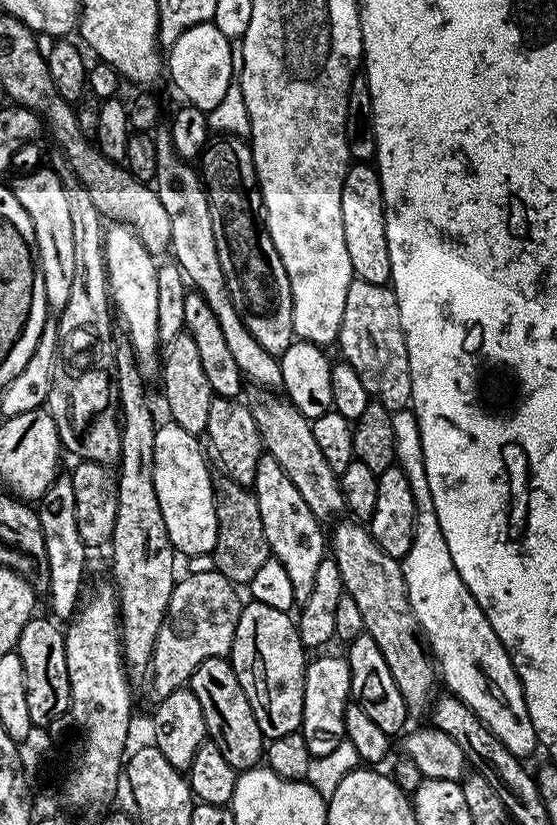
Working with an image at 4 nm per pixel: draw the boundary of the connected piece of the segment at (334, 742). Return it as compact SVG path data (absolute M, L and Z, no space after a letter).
M320 656L304 669L304 705L299 732L306 738L306 750L314 756L330 754L346 739L344 719L350 708L350 670L347 659L340 656Z

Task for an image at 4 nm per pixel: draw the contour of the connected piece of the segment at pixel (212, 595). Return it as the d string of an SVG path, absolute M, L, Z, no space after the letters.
M215 570L202 574L188 572L177 579L152 651L150 681L153 701L158 702L176 688L185 687L194 670L206 662L206 658L227 657L231 653L242 607L242 599L236 592L239 592L237 585Z

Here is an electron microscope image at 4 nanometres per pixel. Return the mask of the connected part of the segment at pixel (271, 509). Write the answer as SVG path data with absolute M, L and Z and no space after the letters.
M261 455L251 487L256 493L258 510L262 514L262 530L266 530L269 553L278 562L282 562L282 566L286 566L296 601L308 600L310 590L314 590L314 574L318 570L318 562L326 558L326 532L320 529L323 528L321 521L310 514L310 506L306 506L294 482L286 478L286 470L282 470L282 466L278 466L272 456Z

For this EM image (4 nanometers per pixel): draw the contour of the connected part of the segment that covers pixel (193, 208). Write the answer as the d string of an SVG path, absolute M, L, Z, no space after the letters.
M157 127L154 132L156 142L156 179L154 187L158 194L158 202L166 209L170 217L170 249L171 259L184 273L187 283L210 306L214 318L220 327L219 339L224 339L223 351L234 358L241 377L260 388L283 389L282 366L275 355L268 353L263 346L251 336L246 328L239 310L228 296L228 288L222 264L218 262L218 246L214 242L214 218L210 218L210 202L204 192L204 181L199 171L189 161L183 160L172 141L171 131L167 127Z

